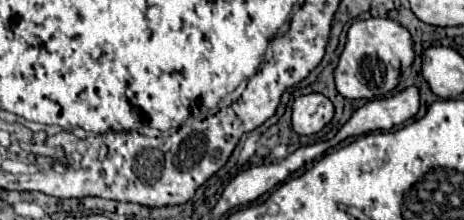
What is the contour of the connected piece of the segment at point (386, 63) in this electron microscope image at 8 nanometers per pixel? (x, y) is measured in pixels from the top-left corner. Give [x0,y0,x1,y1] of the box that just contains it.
[335,18,413,100]

